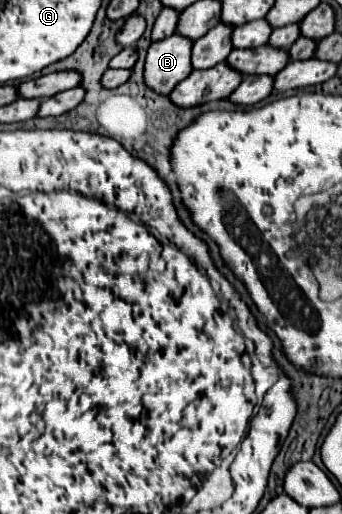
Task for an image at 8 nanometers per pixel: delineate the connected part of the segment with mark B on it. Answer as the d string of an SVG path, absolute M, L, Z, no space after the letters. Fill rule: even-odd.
M177 33L163 41L151 43L145 59L145 85L159 95L169 95L175 85L187 79L193 71L191 45L193 41Z

